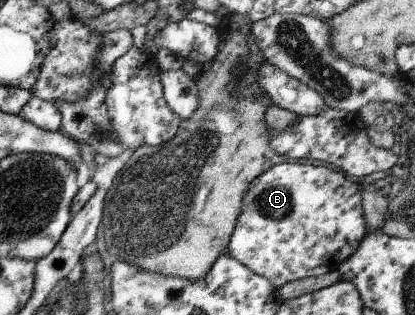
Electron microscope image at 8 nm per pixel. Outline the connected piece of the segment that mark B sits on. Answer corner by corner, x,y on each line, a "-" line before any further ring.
295,161
275,164
251,181
243,196
241,213
226,253
253,273
266,277
277,289
289,280
317,277
335,271
339,264
355,253
366,237
368,227
362,208
363,189
364,186
349,181
342,171
330,170
325,165

